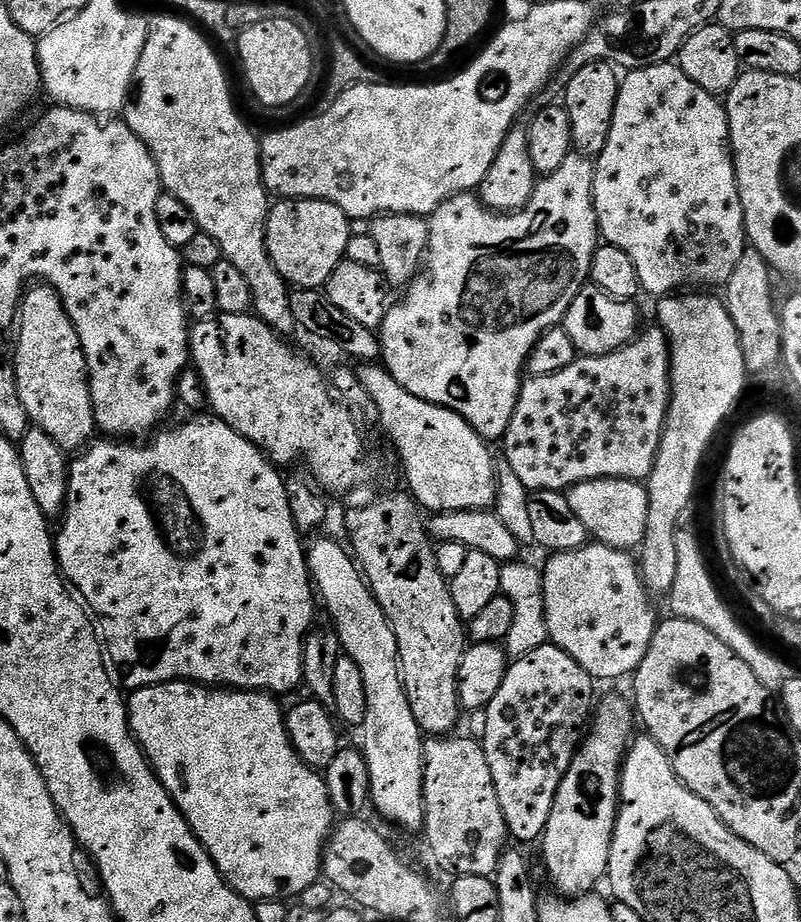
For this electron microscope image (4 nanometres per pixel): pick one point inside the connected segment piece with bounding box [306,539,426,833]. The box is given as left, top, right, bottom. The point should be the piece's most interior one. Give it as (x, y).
(393, 748)

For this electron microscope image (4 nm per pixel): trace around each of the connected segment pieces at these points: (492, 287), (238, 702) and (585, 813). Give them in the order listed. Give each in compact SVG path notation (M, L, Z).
M583 154L570 155L558 170L537 179L530 202L517 212L494 212L487 208L476 194L451 196L449 200L442 202L438 210L434 210L432 215L427 217L428 251L424 253L422 271L407 288L403 289L404 300L398 301L397 304L395 301L389 307L384 321L379 326L380 360L394 378L394 382L398 382L402 390L410 390L414 398L422 398L426 402L434 402L438 406L454 410L485 442L503 441L506 430L510 428L510 418L514 418L514 406L518 406L518 394L521 384L526 379L528 359L538 338L542 338L546 330L563 325L564 315L570 310L570 302L574 302L574 298L578 298L578 294L589 283L592 259L602 240L594 210L595 173L593 161L589 157Z
M171 680L165 684L151 684L145 688L135 689L127 697L128 725L132 736L140 743L140 749L144 751L144 757L148 759L149 766L156 772L156 777L166 786L166 790L172 795L172 801L178 806L178 810L186 818L186 822L192 828L192 833L202 842L202 846L210 854L214 866L220 871L224 879L238 895L245 900L253 902L257 900L278 900L281 898L299 898L306 886L317 883L322 876L324 862L324 846L332 834L334 827L334 813L330 794L326 790L326 782L323 775L317 769L310 767L299 754L288 737L288 731L284 725L285 709L280 709L280 704L275 695L267 692L250 692L247 690L229 690L215 686L194 684L190 680Z
M608 696L601 704L599 701L576 757L570 762L570 770L566 770L562 786L558 786L554 810L550 810L550 822L546 822L542 845L544 844L544 868L548 871L548 880L557 888L553 889L561 897L575 898L591 893L595 889L592 887L607 877L610 842L614 838L616 811L620 808L620 770L634 739L632 720L634 724L634 708L629 701L627 704L620 696Z

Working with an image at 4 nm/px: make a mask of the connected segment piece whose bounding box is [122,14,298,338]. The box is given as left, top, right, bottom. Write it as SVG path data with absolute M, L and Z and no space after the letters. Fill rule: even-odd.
M153 15L148 21L146 46L142 46L142 58L138 58L130 99L122 119L150 150L160 171L163 191L183 202L186 210L194 214L194 222L198 222L200 231L210 234L210 238L218 242L221 257L229 260L246 277L254 315L281 336L291 337L298 325L290 310L290 285L272 264L264 241L270 193L264 186L260 169L260 140L240 121L232 105L232 92L228 89L224 68L215 50L208 45L209 37L195 23L179 15L164 15L168 16Z

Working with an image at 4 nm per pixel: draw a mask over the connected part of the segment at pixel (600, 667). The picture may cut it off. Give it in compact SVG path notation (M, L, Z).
M589 542L581 548L557 552L547 558L548 565L543 565L542 575L549 641L570 654L570 658L574 658L574 662L578 662L578 666L582 666L582 670L586 670L586 674L590 674L593 681L631 677L642 658L646 658L646 650L650 650L658 623L656 608L652 605L653 597L640 577L637 557L622 548Z

